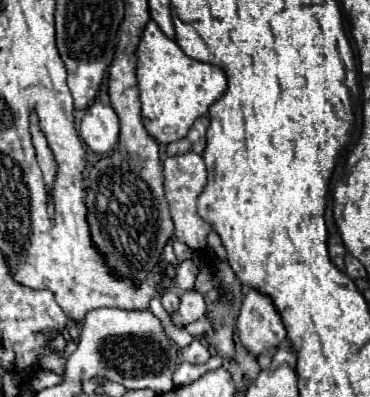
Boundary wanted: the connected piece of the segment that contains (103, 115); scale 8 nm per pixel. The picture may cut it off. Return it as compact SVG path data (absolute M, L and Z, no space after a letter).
M93 102L81 120L79 136L95 154L109 152L119 140L119 118L111 106Z

